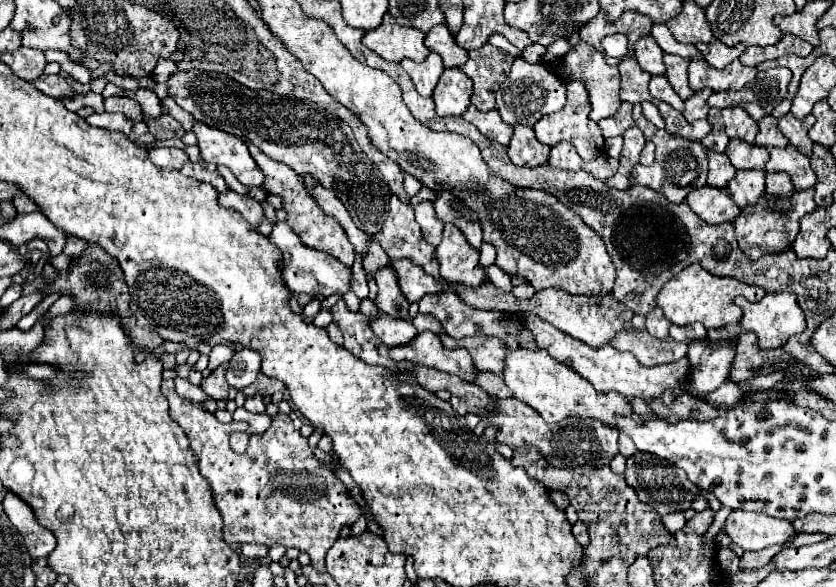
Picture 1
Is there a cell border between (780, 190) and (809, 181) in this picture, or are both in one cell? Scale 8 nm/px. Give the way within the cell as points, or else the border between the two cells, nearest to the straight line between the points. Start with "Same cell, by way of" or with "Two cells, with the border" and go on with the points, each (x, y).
Two cells, with the border (766, 174), (771, 174), (772, 172), (787, 174), (790, 177), (791, 183), (793, 184), (793, 187), (795, 187), (796, 191)

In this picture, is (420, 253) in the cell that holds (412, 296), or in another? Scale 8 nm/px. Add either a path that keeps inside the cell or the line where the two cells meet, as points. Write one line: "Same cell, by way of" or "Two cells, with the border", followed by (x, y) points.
Two cells, with the border (390, 261), (408, 259), (421, 267), (421, 269), (424, 269), (425, 273), (432, 275), (439, 283), (449, 286)

